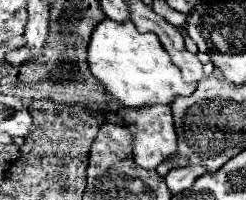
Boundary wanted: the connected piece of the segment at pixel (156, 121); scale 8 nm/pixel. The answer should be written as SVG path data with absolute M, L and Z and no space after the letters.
M170 106L124 108L120 116L128 122L130 134L134 134L134 160L142 168L154 170L160 162L176 154L176 132Z

